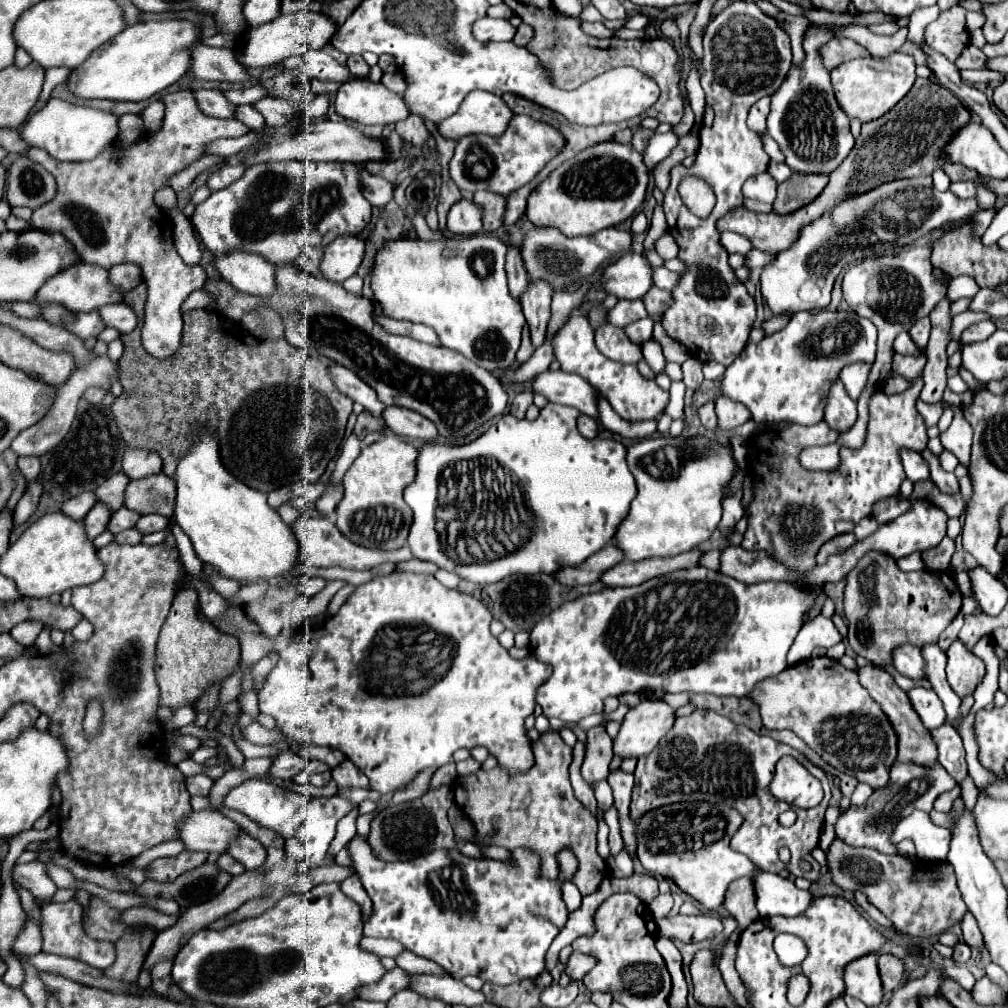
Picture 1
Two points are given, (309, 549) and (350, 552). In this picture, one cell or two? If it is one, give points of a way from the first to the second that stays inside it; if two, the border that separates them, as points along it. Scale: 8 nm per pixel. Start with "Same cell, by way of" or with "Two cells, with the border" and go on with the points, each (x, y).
Same cell, by way of (312, 547)

